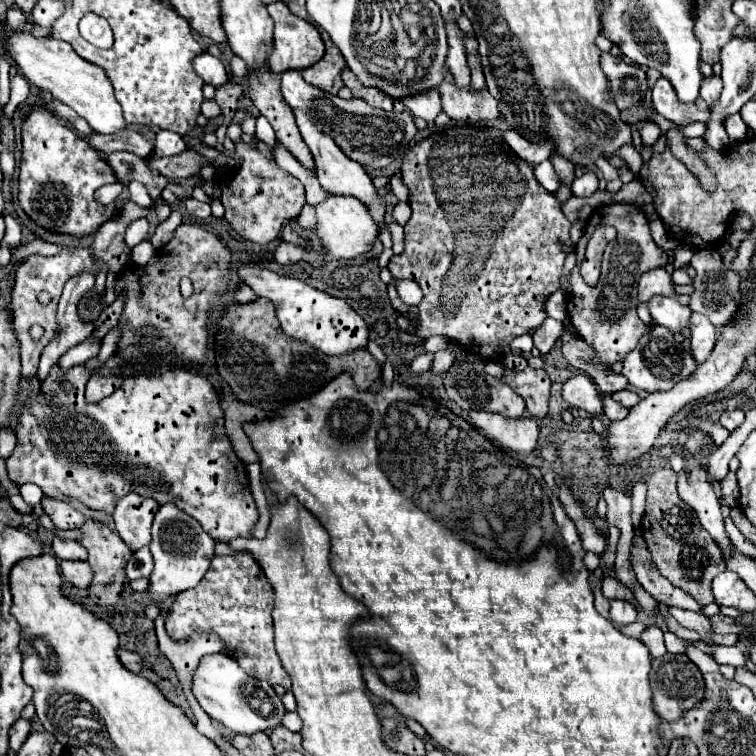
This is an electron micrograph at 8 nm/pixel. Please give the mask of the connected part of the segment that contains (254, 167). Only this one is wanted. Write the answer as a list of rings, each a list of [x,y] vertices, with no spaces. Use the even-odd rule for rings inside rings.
[[[244,141],[236,143],[236,151],[242,159],[242,165],[230,169],[220,179],[220,189],[222,189],[220,201],[226,209],[224,219],[244,239],[266,245],[266,243],[270,243],[272,239],[278,237],[282,225],[288,219],[298,217],[298,213],[304,205],[304,185],[296,177],[292,177],[292,175],[284,173],[282,169],[278,169],[278,165],[274,161],[260,155],[258,151],[254,151]],[[258,175],[262,175],[262,181],[258,179]]]

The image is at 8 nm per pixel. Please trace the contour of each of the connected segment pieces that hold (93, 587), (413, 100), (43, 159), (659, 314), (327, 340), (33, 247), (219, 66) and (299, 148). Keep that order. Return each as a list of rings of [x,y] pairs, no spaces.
[[[84,519],[84,523],[76,529],[80,529],[80,533],[82,533],[82,539],[78,539],[78,543],[84,545],[84,549],[88,551],[88,563],[94,571],[94,579],[88,587],[90,599],[100,607],[108,607],[108,605],[118,603],[120,593],[122,593],[124,583],[126,583],[126,563],[132,557],[132,549],[128,549],[128,545],[120,539],[120,535],[110,531],[108,525],[102,521]]]
[[[420,93],[420,97],[408,97],[402,103],[412,111],[414,117],[420,117],[424,121],[434,121],[442,111],[440,93]]]
[[[34,109],[24,125],[22,125],[22,161],[20,161],[20,193],[18,201],[20,207],[28,213],[30,219],[34,219],[38,225],[46,229],[56,229],[62,233],[70,233],[76,237],[88,235],[96,231],[102,223],[114,217],[112,205],[100,205],[94,199],[94,191],[106,183],[114,183],[116,179],[112,173],[108,173],[108,163],[100,157],[96,149],[92,149],[82,137],[78,137],[68,125],[64,125],[58,117],[54,117],[50,111]]]
[[[652,297],[648,301],[652,323],[668,327],[672,333],[680,335],[684,329],[688,329],[690,323],[690,307],[682,305],[678,299],[672,297]]]
[[[256,265],[242,267],[240,279],[248,283],[256,291],[256,295],[266,297],[274,303],[280,327],[288,337],[304,341],[328,357],[342,357],[356,349],[366,349],[370,341],[370,329],[344,299],[330,297],[328,293],[318,291],[300,279],[284,277],[268,269],[260,271]]]
[[[36,239],[36,241],[32,241],[32,243],[28,243],[28,245],[22,245],[20,249],[16,249],[16,253],[14,253],[14,257],[12,259],[24,259],[24,257],[28,257],[28,255],[56,255],[56,253],[60,253],[62,249],[66,249],[66,247],[62,247],[62,245],[58,245],[58,243],[48,243],[48,241],[42,241],[42,239]]]
[[[208,51],[202,53],[200,57],[196,57],[194,61],[194,71],[204,79],[204,83],[212,85],[212,87],[220,87],[228,81],[228,75],[226,75],[226,69],[224,69],[224,63],[216,57],[212,57]]]
[[[272,73],[260,81],[260,85],[250,83],[250,99],[258,107],[258,111],[270,121],[270,125],[276,131],[278,141],[308,169],[314,169],[314,161],[310,155],[310,149],[304,145],[298,125],[294,121],[292,109],[288,109],[288,103],[284,97],[280,97],[280,79]]]

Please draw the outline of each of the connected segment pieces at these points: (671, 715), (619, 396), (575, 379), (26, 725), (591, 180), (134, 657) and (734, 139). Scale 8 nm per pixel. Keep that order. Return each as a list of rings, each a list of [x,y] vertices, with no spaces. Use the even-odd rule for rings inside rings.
[[[666,653],[660,659],[652,659],[650,687],[654,693],[654,709],[664,721],[678,721],[686,711],[690,711],[704,699],[704,677],[684,653]]]
[[[616,391],[614,393],[614,399],[618,401],[618,403],[622,403],[626,409],[632,409],[638,401],[640,401],[640,397],[638,397],[638,393],[634,393],[634,391]]]
[[[576,373],[572,375],[564,387],[562,387],[562,397],[570,407],[586,409],[590,415],[600,415],[602,405],[600,405],[600,395],[596,391],[596,385],[590,377]]]
[[[18,719],[14,725],[12,725],[12,729],[10,729],[10,747],[14,749],[14,751],[18,751],[20,749],[20,745],[24,743],[24,739],[30,735],[30,721],[26,721],[26,719]]]
[[[584,173],[574,179],[572,195],[574,197],[590,197],[598,189],[598,177],[594,173]]]
[[[118,649],[118,659],[120,659],[120,663],[122,663],[128,671],[140,673],[140,669],[142,669],[142,659],[140,659],[138,653],[132,653],[132,651],[126,651],[126,649]]]
[[[739,113],[729,116],[725,121],[725,129],[731,144],[742,143],[746,139],[747,127]]]

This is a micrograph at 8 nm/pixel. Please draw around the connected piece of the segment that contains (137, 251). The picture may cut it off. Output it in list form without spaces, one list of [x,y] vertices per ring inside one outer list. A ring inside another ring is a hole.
[[[144,239],[142,243],[138,243],[138,245],[132,249],[130,259],[132,259],[134,265],[146,265],[152,255],[154,255],[154,247],[152,247],[152,243],[150,243],[148,239]]]

